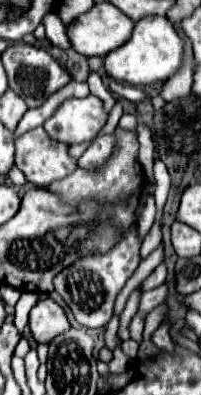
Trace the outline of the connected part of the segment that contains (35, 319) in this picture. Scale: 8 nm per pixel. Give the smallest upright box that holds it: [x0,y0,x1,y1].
[30,298,70,344]

